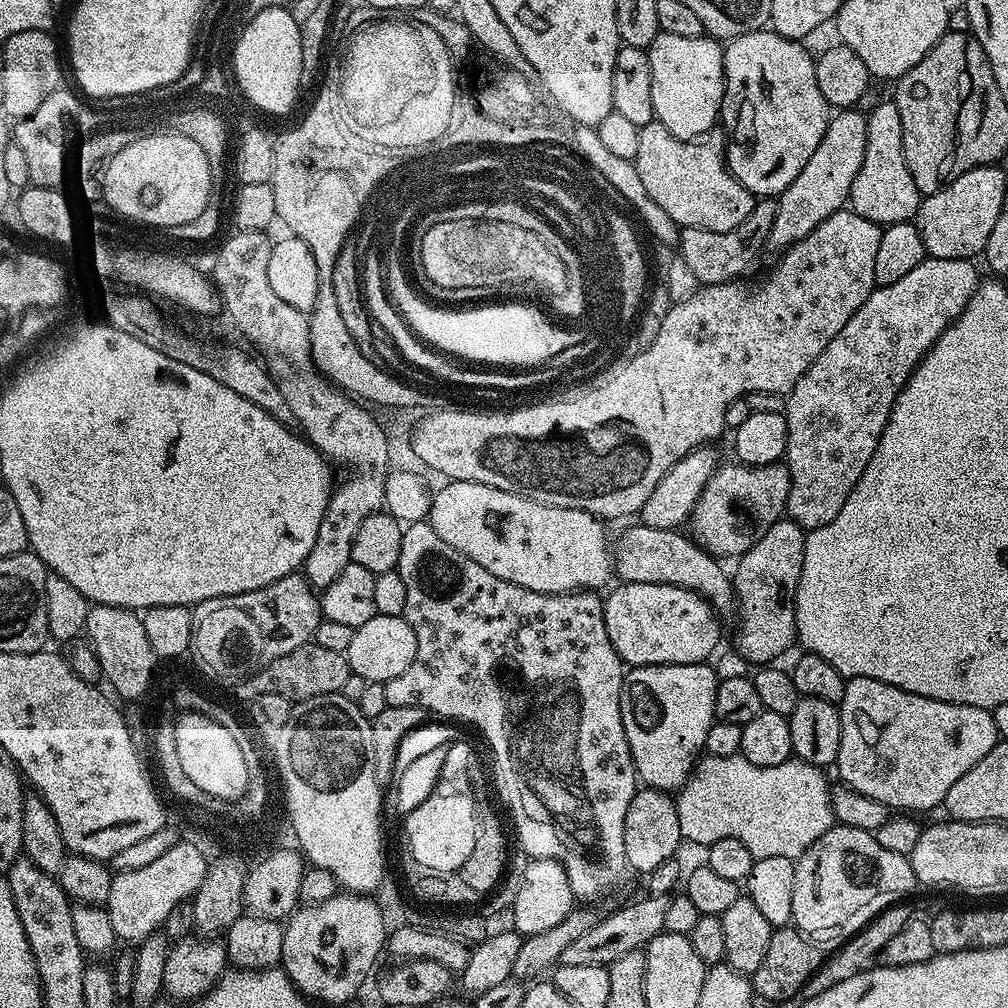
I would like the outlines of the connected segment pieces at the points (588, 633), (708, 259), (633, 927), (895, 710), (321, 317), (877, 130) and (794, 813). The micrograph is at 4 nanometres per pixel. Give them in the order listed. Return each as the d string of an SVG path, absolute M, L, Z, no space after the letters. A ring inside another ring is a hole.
M427 522L409 524L404 528L402 550L396 563L396 568L402 574L402 582L406 582L406 610L403 617L416 635L416 653L414 662L398 674L398 678L383 681L384 700L392 708L384 708L375 717L371 717L372 737L374 738L374 778L378 778L378 786L384 790L388 783L393 783L397 775L395 756L399 744L411 731L422 724L420 712L433 712L433 717L443 718L448 722L473 724L482 735L488 739L492 747L492 768L496 771L496 792L502 803L508 807L512 815L512 824L516 827L516 836L524 847L525 857L538 860L557 860L566 870L566 878L570 882L570 890L577 901L596 900L604 896L626 873L624 858L624 823L626 810L638 791L636 767L630 754L630 746L626 742L626 730L622 726L620 713L620 695L626 675L626 665L610 642L610 634L606 634L604 621L604 601L595 591L581 590L579 592L535 592L526 590L514 582L506 582L498 578L498 574L490 574L483 566L478 566L466 554L454 550L454 546L446 546L442 538ZM504 688L512 688L512 696L504 692Z
M760 198L755 201L750 214L734 230L715 232L701 228L680 228L678 232L678 256L684 260L694 274L697 285L730 284L741 279L740 276L756 260L760 251L765 251L768 235L774 227L774 218L778 218L778 206L772 198Z
M643 895L642 900L636 900L633 904L628 904L625 908L616 908L609 916L597 919L586 930L586 934L581 934L579 938L574 938L566 950L562 950L559 963L566 966L607 966L612 964L622 954L639 952L646 945L664 931L666 914L672 905L671 899L665 896Z
M874 678L849 679L838 707L842 738L835 771L840 771L841 778L845 780L843 783L849 789L868 799L876 799L889 810L900 808L896 810L917 814L927 808L939 809L950 786L954 786L954 782L958 782L966 770L982 762L982 758L986 758L986 754L990 754L998 742L994 718L989 709L926 698Z
M335 302L317 303L310 313L308 329L310 330L310 342L312 343L312 360L316 363L324 376L328 377L336 387L347 392L349 396L368 406L404 407L428 410L431 409L434 400L426 393L403 384L396 376L387 372L387 367L374 365L363 355L357 342L346 328L342 320L342 312Z
M888 102L878 105L873 112L869 111L867 117L866 158L862 158L862 170L858 170L858 178L854 178L854 186L848 195L851 211L881 226L907 224L919 210L922 197L906 166L902 114L898 114L895 102Z
M739 754L726 758L705 755L695 765L694 771L675 797L681 837L687 843L689 840L690 843L701 846L713 844L721 838L734 837L745 843L751 856L757 860L768 857L799 859L834 823L833 793L828 788L828 780L824 775L821 769L795 758L782 762L779 766L762 767L754 766Z

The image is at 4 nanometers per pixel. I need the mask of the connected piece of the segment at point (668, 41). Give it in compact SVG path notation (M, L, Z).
M661 32L646 49L650 58L650 74L654 90L656 120L679 140L695 140L717 127L720 103L724 97L724 48L721 41L705 34L698 38L682 38L678 34Z

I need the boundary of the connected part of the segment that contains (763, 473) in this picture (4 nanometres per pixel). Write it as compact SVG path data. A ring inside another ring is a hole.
M777 462L762 466L731 463L717 468L690 517L692 539L717 558L743 556L758 538L762 538L762 534L766 534L766 530L770 530L770 526L774 526L774 522L781 520L790 498L792 479L787 463Z

